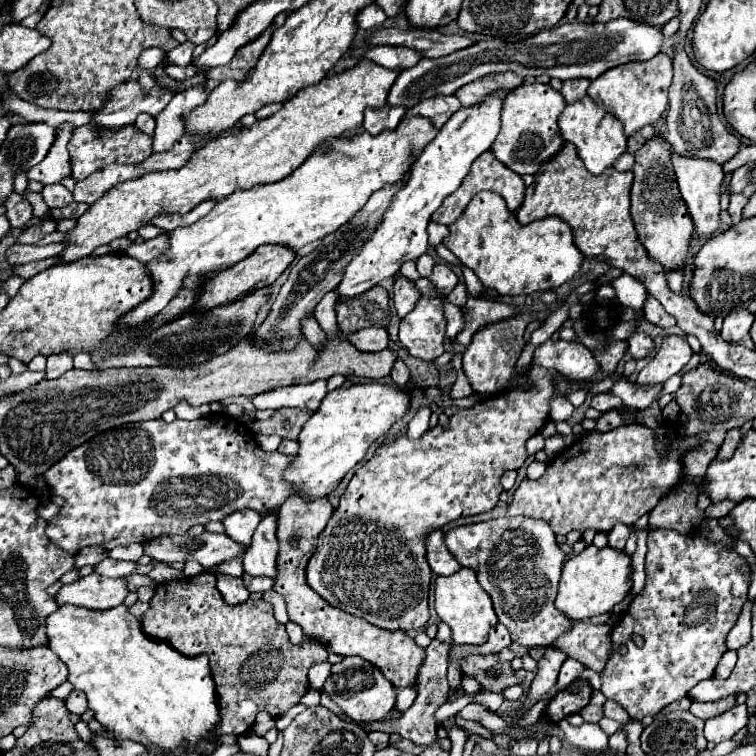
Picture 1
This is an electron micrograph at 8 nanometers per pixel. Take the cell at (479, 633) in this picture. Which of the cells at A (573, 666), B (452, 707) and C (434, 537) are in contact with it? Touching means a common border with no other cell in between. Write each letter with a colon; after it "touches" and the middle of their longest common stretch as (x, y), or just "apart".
A: apart
B: apart
C: touches (450, 574)

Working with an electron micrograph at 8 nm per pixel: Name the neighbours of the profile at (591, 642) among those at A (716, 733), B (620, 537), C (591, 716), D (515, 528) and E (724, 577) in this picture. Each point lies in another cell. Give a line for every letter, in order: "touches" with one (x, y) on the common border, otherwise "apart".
A: apart
B: apart
C: apart
D: touches (561, 633)
E: touches (609, 651)

